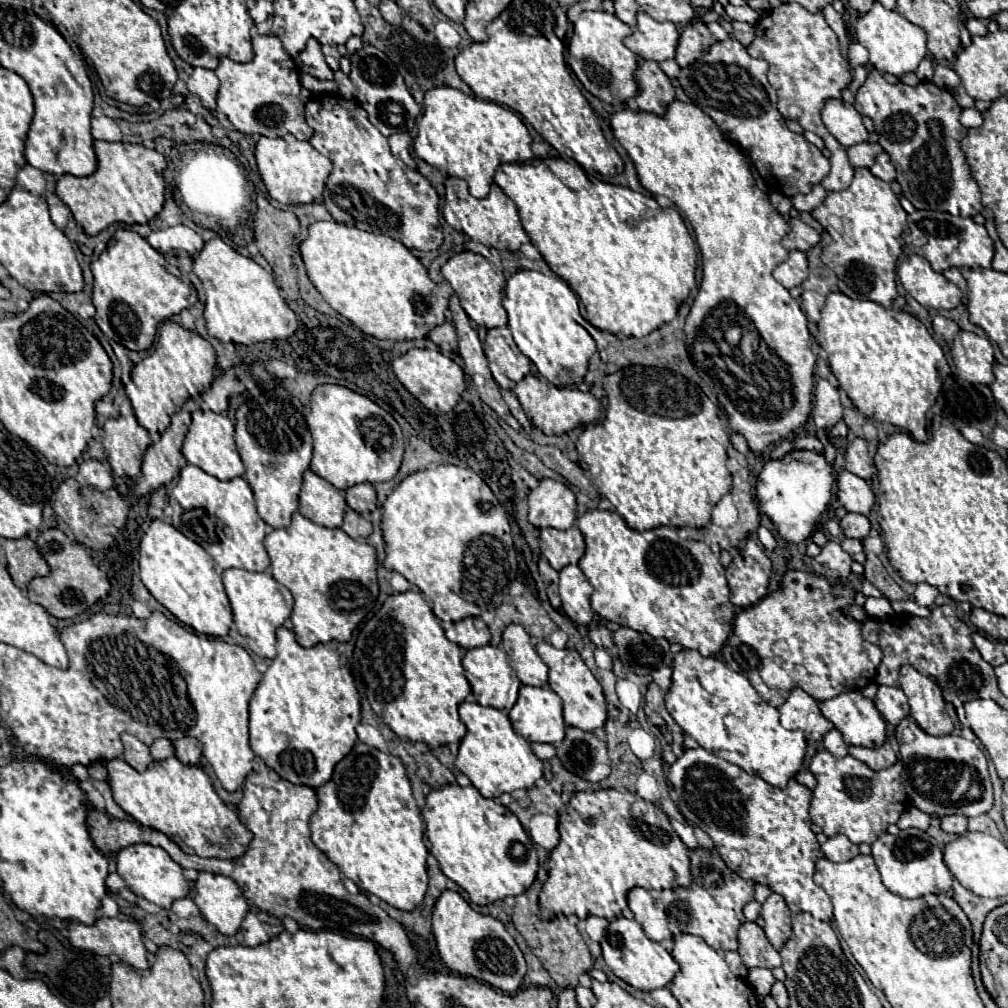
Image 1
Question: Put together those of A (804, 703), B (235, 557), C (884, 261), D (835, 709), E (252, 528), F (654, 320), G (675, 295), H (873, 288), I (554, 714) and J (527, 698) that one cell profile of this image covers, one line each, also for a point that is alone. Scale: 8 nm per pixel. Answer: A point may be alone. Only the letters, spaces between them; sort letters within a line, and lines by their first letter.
A
B E
C H
D
F G
I J

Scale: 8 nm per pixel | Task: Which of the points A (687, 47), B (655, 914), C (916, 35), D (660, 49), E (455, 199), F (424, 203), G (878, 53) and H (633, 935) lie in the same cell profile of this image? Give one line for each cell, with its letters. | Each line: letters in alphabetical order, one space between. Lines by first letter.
A
B
C G
D
E
F
H

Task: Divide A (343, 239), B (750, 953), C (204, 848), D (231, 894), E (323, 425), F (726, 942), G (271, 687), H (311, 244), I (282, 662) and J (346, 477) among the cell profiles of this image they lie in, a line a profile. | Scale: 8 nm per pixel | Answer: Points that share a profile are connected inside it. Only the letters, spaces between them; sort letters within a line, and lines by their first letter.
A H
B
C
D
E J
F
G I

